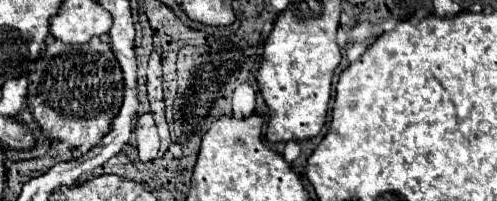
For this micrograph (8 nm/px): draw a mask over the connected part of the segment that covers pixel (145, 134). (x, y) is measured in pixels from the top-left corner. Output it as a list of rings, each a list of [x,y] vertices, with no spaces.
[[[145,113],[135,123],[135,139],[137,139],[137,151],[141,161],[153,161],[159,155],[159,135],[157,127],[153,123],[151,113]]]

